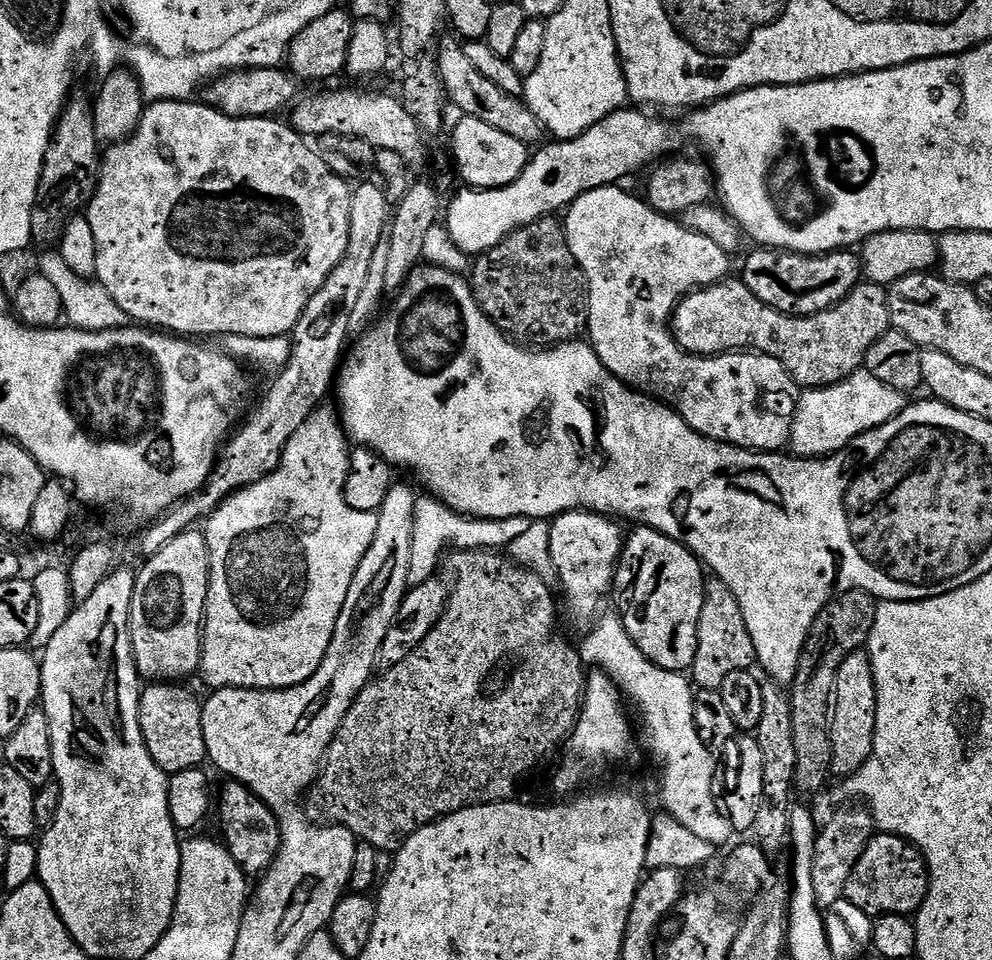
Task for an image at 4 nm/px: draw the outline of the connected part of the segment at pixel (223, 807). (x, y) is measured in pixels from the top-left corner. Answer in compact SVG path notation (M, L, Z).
M228 780L220 788L214 800L214 816L220 819L220 832L222 843L228 853L238 862L238 866L249 878L259 878L267 872L268 867L276 861L280 849L280 823L258 794L254 794L236 780Z

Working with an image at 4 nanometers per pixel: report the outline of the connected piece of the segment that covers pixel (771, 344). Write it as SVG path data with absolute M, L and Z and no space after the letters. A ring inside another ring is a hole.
M725 278L708 288L698 288L676 305L670 325L672 334L680 347L691 356L722 356L725 352L751 350L782 362L790 378L801 389L829 388L830 385L842 382L855 372L861 371L870 346L874 346L874 342L878 342L878 338L882 338L892 328L888 288L883 284L861 282L849 296L842 298L842 302L825 312L813 316L791 316L766 306L766 302L750 294L743 279L732 279Z

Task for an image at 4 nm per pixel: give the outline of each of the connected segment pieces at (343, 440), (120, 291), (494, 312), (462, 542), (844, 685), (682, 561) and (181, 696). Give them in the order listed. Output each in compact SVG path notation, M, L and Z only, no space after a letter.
M325 406L317 407L312 417L302 426L298 426L298 434L294 434L294 438L290 438L290 442L286 442L286 450L282 454L282 462L280 467L270 473L269 476L262 478L234 493L233 496L226 497L220 505L212 511L212 515L206 521L206 527L203 529L204 537L208 543L210 550L210 562L212 563L212 572L208 575L208 604L204 607L204 631L202 633L202 647L200 649L200 672L204 680L209 684L209 689L217 688L293 688L302 682L309 680L318 670L318 666L322 666L322 658L326 658L326 650L330 646L330 642L334 638L334 626L338 622L338 614L342 614L342 606L346 602L346 594L350 594L350 582L354 582L354 574L358 570L358 566L362 562L362 558L366 554L366 550L370 550L370 546L374 542L374 534L378 530L378 515L375 512L363 512L362 510L350 510L350 506L346 506L346 498L344 497L344 483L346 482L346 474L350 466L350 441L341 425L337 423L338 416L335 411L332 412Z
M154 100L145 107L142 118L138 122L138 130L134 130L131 138L123 140L120 144L111 145L103 153L100 165L100 181L96 187L96 192L92 195L92 201L89 202L86 209L90 230L94 230L94 246L98 246L98 270L96 271L95 279L108 291L110 298L114 298L114 302L118 306L122 306L122 310L128 315L129 321L135 322L140 326L151 326L153 329L163 330L165 333L175 334L181 338L204 338L200 336L223 338L230 334L249 336L250 338L270 338L271 336L288 336L291 333L292 327L298 322L298 318L302 318L302 310L306 310L306 302L310 302L310 298L314 298L314 294L318 294L322 282L326 282L326 278L330 278L330 274L342 262L342 258L346 254L346 242L350 238L352 188L349 181L343 180L338 174L334 174L330 170L330 166L326 166L326 162L322 162L319 152L292 127L291 123L284 122L284 124L279 124L278 121L279 119L276 118L239 120L233 116L222 114L217 108L210 108L203 102Z
M559 219L535 220L511 232L489 252L475 257L470 268L472 293L478 306L500 327L505 336L524 346L555 346L576 342L588 330L588 283L568 245Z
M422 496L417 499L412 521L414 530L411 540L411 564L408 571L410 586L420 585L424 581L433 579L444 548L449 547L448 549L453 548L462 552L504 550L507 549L508 544L514 542L514 538L521 537L532 524L526 516L515 516L505 520L473 520L471 516L459 516L433 496Z
M867 651L851 652L838 666L836 699L832 705L832 770L833 777L853 776L870 758L876 729L876 687L872 658Z
M636 526L627 533L624 550L620 554L620 563L616 565L616 579L614 581L614 597L620 603L618 607L618 615L620 621L624 624L626 634L630 634L630 638L638 646L638 650L642 650L642 654L646 654L646 658L650 658L650 662L654 662L662 670L670 670L671 672L687 673L694 662L694 654L698 654L698 622L702 618L702 606L704 605L704 586L706 583L706 569L696 555L689 548L680 544L674 538L670 538L666 534L662 534L653 528L645 528Z
M152 682L140 693L140 725L146 750L150 750L150 758L154 758L154 762L158 762L160 769L168 773L169 777L180 771L200 768L208 760L206 734L202 734L202 700L184 687L188 686L176 682Z

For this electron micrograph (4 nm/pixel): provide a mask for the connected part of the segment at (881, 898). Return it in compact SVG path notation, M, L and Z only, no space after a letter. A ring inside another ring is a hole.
M887 834L873 835L866 850L862 850L862 858L858 858L854 870L850 870L844 887L844 899L854 902L858 910L873 918L911 917L920 909L927 893L928 864L920 849L911 840Z

